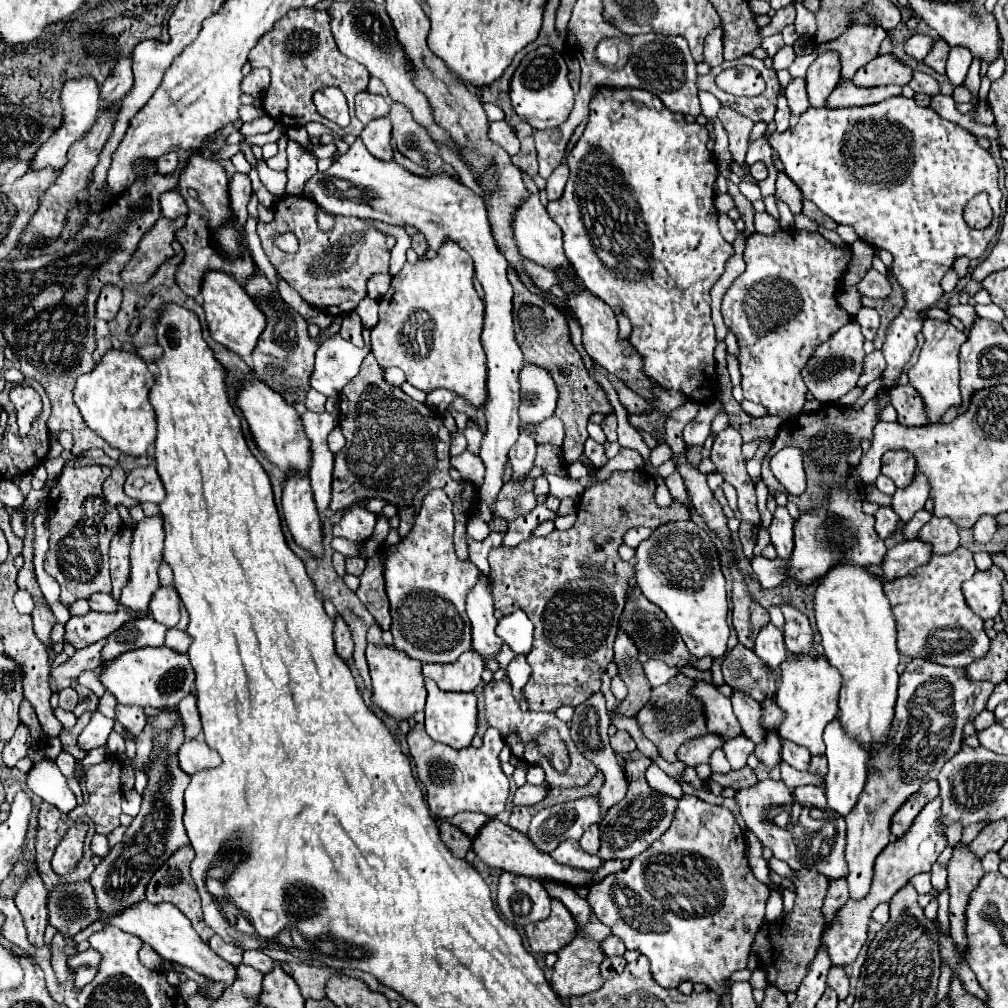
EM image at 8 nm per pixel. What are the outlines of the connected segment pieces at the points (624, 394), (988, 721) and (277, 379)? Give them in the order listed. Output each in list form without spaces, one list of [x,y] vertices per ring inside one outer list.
[[[607,374],[607,378],[609,378],[611,386],[615,388],[621,406],[623,406],[629,414],[641,414],[641,412],[649,412],[649,410],[651,410],[651,408],[649,408],[649,402],[647,402],[645,398],[641,398],[639,394],[635,394],[629,386],[625,386],[617,376]]]
[[[983,710],[983,712],[977,714],[977,718],[973,720],[973,726],[975,726],[977,732],[989,728],[991,724],[995,724],[995,716],[993,716],[993,712],[989,712],[989,710]]]
[[[257,272],[257,276],[253,280],[243,282],[243,286],[249,292],[249,296],[255,298],[257,306],[267,316],[267,328],[261,334],[261,338],[259,338],[255,350],[253,350],[253,372],[257,376],[257,380],[261,380],[263,384],[267,384],[277,394],[281,394],[285,398],[285,402],[289,402],[289,404],[303,402],[305,400],[305,394],[311,390],[309,376],[313,372],[315,352],[321,346],[321,340],[315,342],[315,340],[309,338],[305,318],[299,316],[297,312],[293,312],[273,292],[273,286],[269,284],[269,280],[263,274]]]

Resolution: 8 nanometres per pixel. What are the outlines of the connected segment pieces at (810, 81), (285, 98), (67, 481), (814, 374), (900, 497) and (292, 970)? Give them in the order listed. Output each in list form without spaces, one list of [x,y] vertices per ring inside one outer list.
[[[827,50],[821,56],[817,56],[817,60],[807,68],[805,80],[811,106],[825,106],[827,96],[839,82],[839,72],[841,72],[841,60],[839,54],[833,50]]]
[[[297,8],[257,44],[249,52],[249,64],[253,68],[269,68],[271,72],[271,84],[263,96],[263,110],[267,116],[271,116],[277,124],[283,124],[287,128],[291,126],[305,126],[307,122],[321,122],[327,124],[325,116],[321,116],[313,108],[313,92],[323,86],[337,86],[347,98],[351,124],[343,130],[343,134],[359,136],[363,130],[363,124],[355,116],[353,108],[353,96],[361,92],[361,88],[367,88],[369,72],[363,68],[363,64],[345,58],[331,34],[329,14],[325,10],[317,8]]]
[[[65,466],[59,482],[51,488],[47,510],[51,516],[51,538],[45,556],[45,572],[61,586],[61,602],[71,606],[79,598],[95,592],[111,592],[109,578],[109,540],[119,532],[123,520],[115,506],[103,500],[101,486],[111,474],[107,466]]]
[[[851,318],[845,326],[841,326],[837,332],[833,332],[833,336],[819,344],[815,354],[809,358],[809,362],[805,364],[805,368],[801,370],[803,382],[807,386],[807,390],[819,400],[819,402],[831,402],[837,400],[841,396],[845,396],[849,390],[855,388],[857,378],[861,376],[861,366],[863,366],[863,334],[859,328],[859,322],[855,318]]]
[[[917,468],[911,484],[907,488],[897,488],[893,494],[891,508],[901,516],[903,522],[909,522],[917,510],[925,506],[925,500],[929,498],[929,478]]]
[[[285,964],[285,970],[293,976],[297,986],[301,988],[303,998],[315,998],[315,1000],[325,996],[323,992],[325,980],[333,974],[341,974],[337,970],[321,970],[309,964]]]

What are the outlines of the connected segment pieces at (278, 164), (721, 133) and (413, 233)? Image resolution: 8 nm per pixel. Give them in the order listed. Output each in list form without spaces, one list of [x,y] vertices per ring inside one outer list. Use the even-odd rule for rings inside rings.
[[[285,133],[284,135],[281,136],[279,140],[282,140],[282,141],[279,141],[278,143],[278,154],[266,160],[266,163],[273,170],[286,171],[288,166],[286,147],[289,141],[289,137]],[[283,140],[286,140],[286,141],[283,141]]]
[[[719,118],[709,120],[709,124],[713,126],[713,132],[715,132],[715,146],[713,146],[713,152],[715,152],[717,160],[719,160],[719,162],[733,162],[731,152],[729,152],[729,138],[727,138],[727,132],[725,132],[723,124],[719,122]]]
[[[405,228],[407,230],[407,234],[411,236],[411,240],[413,240],[413,244],[411,244],[411,248],[421,256],[421,254],[425,254],[427,252],[427,244],[425,244],[425,236],[421,236],[421,232],[417,232],[417,230],[413,230],[413,228]]]

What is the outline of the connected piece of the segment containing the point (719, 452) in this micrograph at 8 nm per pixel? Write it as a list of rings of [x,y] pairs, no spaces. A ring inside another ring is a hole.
[[[727,426],[723,432],[717,434],[713,448],[711,448],[711,462],[715,464],[717,472],[723,476],[725,482],[729,482],[735,490],[737,490],[737,498],[739,498],[739,510],[741,510],[741,528],[739,528],[739,538],[745,550],[747,558],[753,558],[753,548],[755,548],[755,538],[757,538],[757,524],[759,524],[759,512],[757,512],[757,498],[755,498],[755,486],[747,474],[745,468],[745,456],[741,454],[741,436],[735,428]]]

